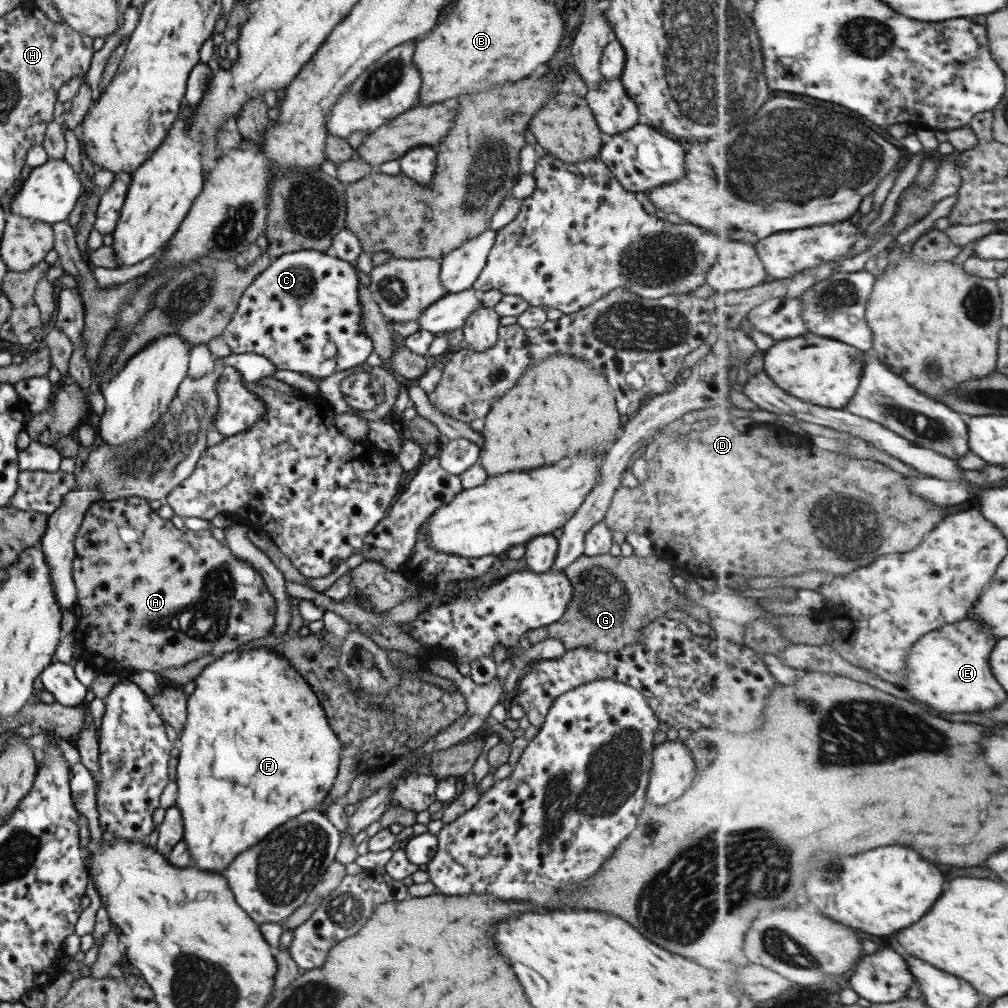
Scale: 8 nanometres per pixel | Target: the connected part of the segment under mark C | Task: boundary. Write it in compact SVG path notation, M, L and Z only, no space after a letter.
M299 250L271 259L245 288L238 305L220 334L233 354L253 353L264 356L279 370L293 370L307 377L320 379L353 368L372 351L372 342L364 331L354 265L315 250Z

